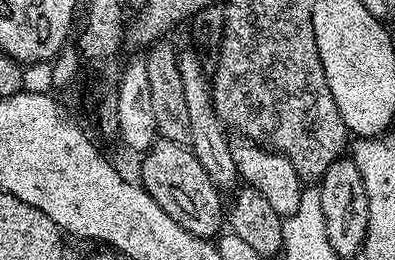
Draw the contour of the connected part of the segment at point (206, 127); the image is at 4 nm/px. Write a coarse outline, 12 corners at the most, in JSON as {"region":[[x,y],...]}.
{"region":[[196,53],[179,57],[190,147],[220,191],[239,182]]}

